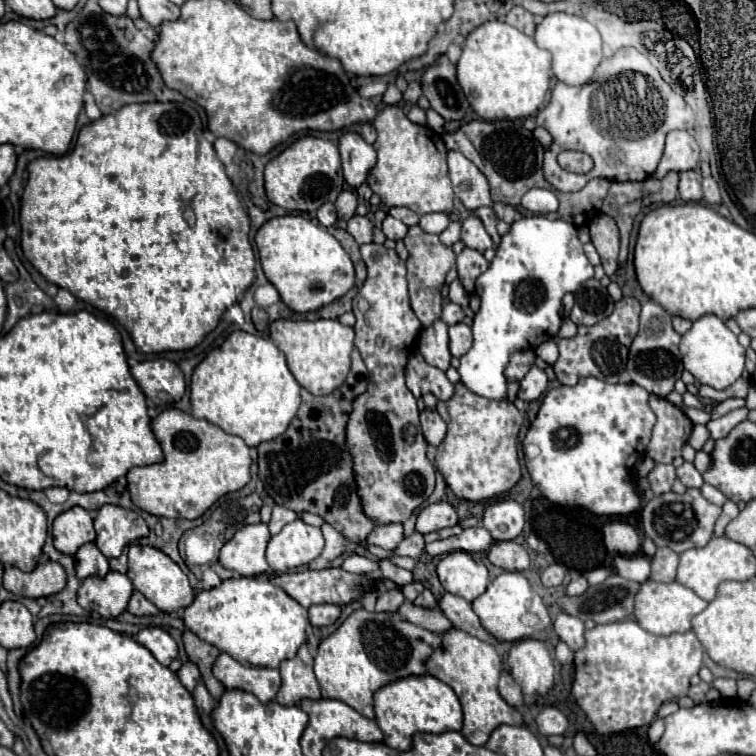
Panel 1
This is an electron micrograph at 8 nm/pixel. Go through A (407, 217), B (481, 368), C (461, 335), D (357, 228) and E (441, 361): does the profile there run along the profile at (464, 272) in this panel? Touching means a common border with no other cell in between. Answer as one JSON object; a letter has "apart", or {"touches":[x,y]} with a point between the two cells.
{"A":"apart","B":{"touches":[478,276]},"C":"apart","D":"apart","E":"apart"}

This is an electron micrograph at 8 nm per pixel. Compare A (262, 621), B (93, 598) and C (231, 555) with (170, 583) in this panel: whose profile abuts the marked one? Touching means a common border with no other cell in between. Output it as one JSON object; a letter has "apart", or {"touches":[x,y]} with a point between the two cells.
{"A":{"touches":[190,603]},"B":{"touches":[130,581]},"C":"apart"}

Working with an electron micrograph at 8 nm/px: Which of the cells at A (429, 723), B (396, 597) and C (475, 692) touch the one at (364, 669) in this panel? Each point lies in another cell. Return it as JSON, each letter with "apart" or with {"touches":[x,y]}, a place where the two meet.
{"A":{"touches":[388,684]},"B":{"touches":[386,612]},"C":{"touches":[432,653]}}

